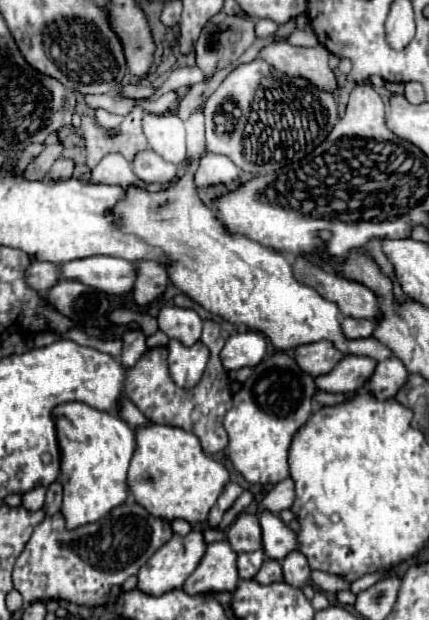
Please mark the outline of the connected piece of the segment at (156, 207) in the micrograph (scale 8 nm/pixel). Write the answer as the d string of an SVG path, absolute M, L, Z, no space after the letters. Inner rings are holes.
M196 111L186 121L186 137L188 157L192 161L186 175L172 189L160 193L128 187L126 201L114 209L118 213L118 225L122 225L126 233L140 237L152 247L160 247L166 253L166 271L170 281L210 313L220 315L234 325L242 323L268 335L276 349L286 351L304 343L326 339L344 355L366 355L374 361L392 357L390 349L386 349L386 345L374 337L344 337L342 313L338 305L324 299L314 287L300 283L294 277L290 261L282 253L262 247L244 235L230 235L226 231L214 211L200 201L194 185L194 169L198 167L204 145L202 111Z

